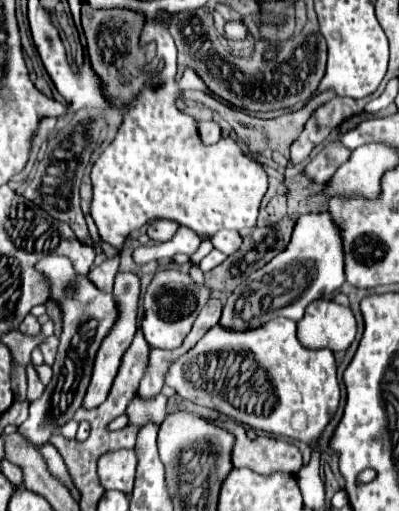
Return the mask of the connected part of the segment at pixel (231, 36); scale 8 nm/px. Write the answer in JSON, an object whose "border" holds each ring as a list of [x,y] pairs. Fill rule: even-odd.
{"border":[[[227,21],[225,23],[225,37],[229,41],[245,41],[247,37],[251,37],[251,33],[243,21]]]}

